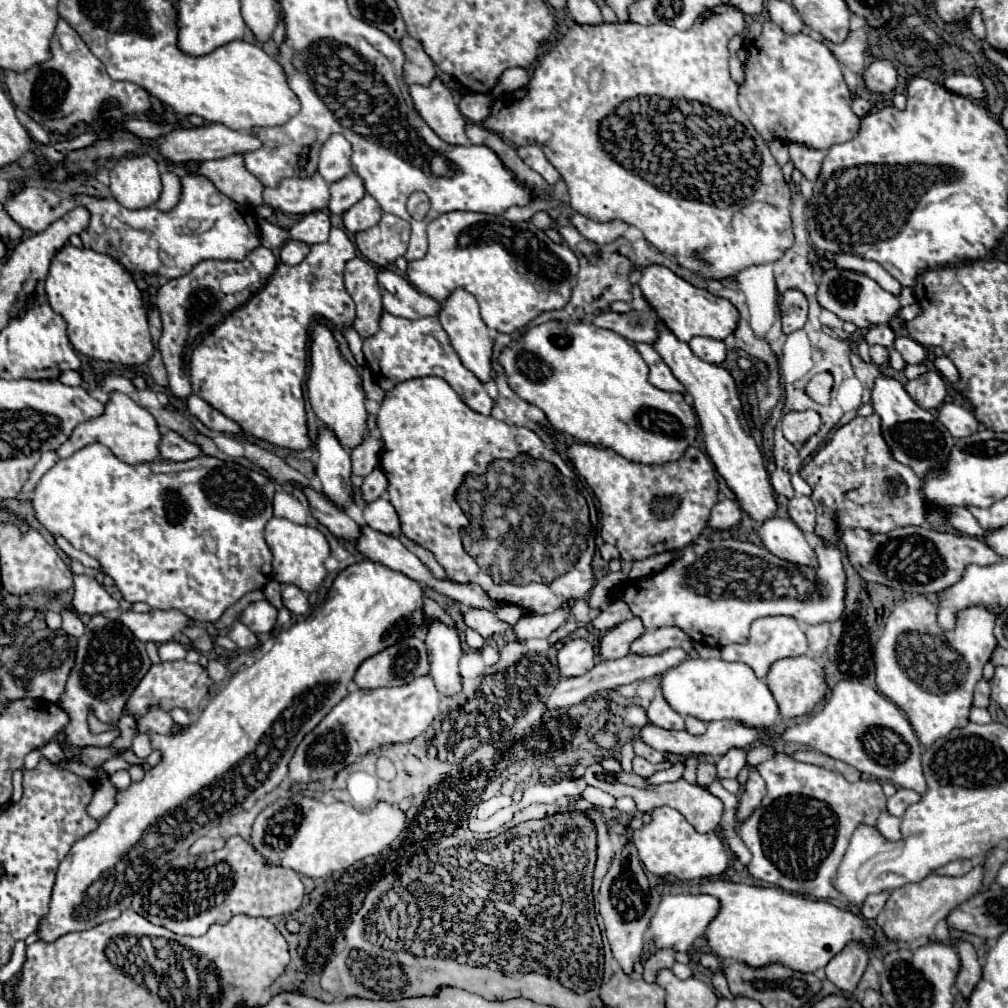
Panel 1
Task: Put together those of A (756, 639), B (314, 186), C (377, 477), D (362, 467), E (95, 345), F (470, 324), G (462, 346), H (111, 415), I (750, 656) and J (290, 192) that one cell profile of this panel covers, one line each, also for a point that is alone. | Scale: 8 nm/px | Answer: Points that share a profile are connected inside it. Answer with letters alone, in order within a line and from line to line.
A I
B J
C
D
E
F G
H

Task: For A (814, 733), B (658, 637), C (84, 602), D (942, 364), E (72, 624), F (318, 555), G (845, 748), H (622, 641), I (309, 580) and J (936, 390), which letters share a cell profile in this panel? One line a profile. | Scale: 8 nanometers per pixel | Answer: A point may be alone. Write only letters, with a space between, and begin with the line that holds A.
A G
B
C
D
E
F I
H
J

